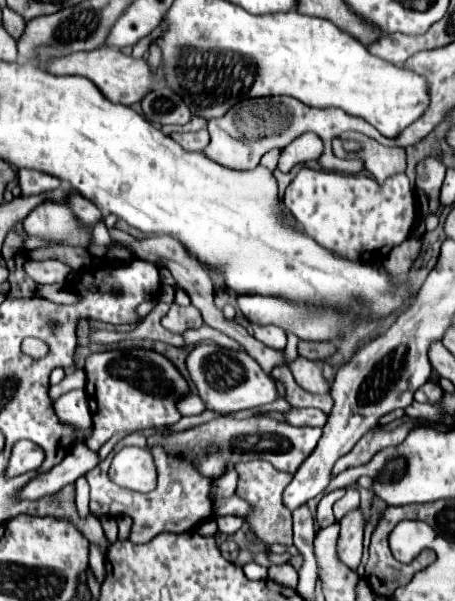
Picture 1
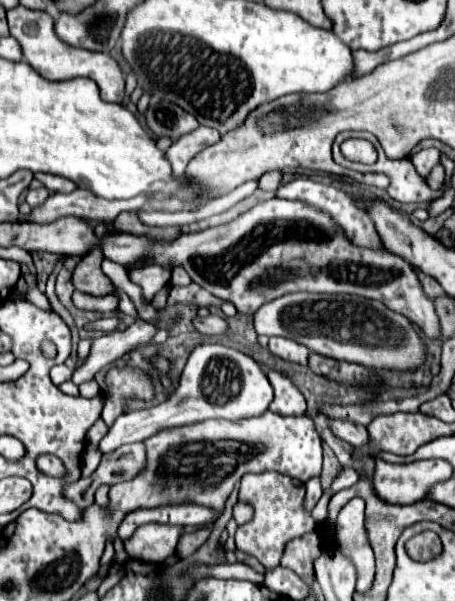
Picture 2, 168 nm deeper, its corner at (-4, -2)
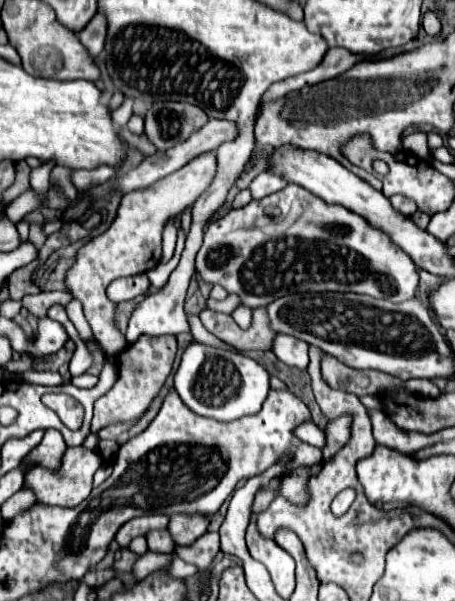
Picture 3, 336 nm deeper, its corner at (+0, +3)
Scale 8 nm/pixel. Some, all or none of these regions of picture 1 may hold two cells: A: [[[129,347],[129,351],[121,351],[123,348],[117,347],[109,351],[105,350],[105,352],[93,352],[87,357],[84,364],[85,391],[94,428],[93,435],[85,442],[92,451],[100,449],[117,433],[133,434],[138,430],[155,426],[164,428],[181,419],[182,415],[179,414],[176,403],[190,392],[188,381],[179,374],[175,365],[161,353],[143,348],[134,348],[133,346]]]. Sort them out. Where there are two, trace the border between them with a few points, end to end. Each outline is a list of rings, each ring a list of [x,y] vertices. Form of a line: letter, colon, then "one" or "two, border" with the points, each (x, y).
A: one

